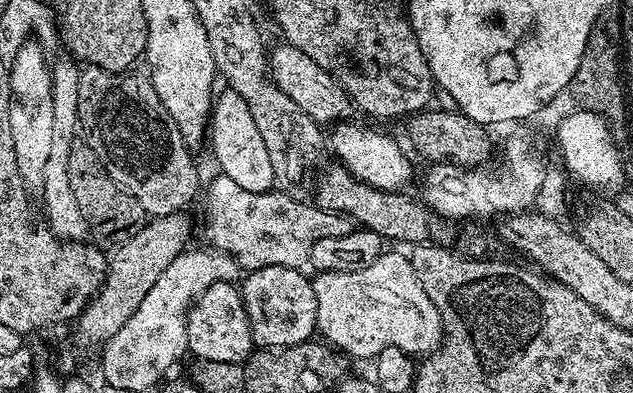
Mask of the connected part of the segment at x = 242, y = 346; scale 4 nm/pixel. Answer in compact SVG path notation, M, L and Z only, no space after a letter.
M220 280L192 301L192 306L188 309L188 352L191 355L196 355L197 361L209 360L210 362L241 364L243 360L252 355L253 351L252 331L250 330L250 322L246 318L244 299L240 296L239 287L235 283Z

